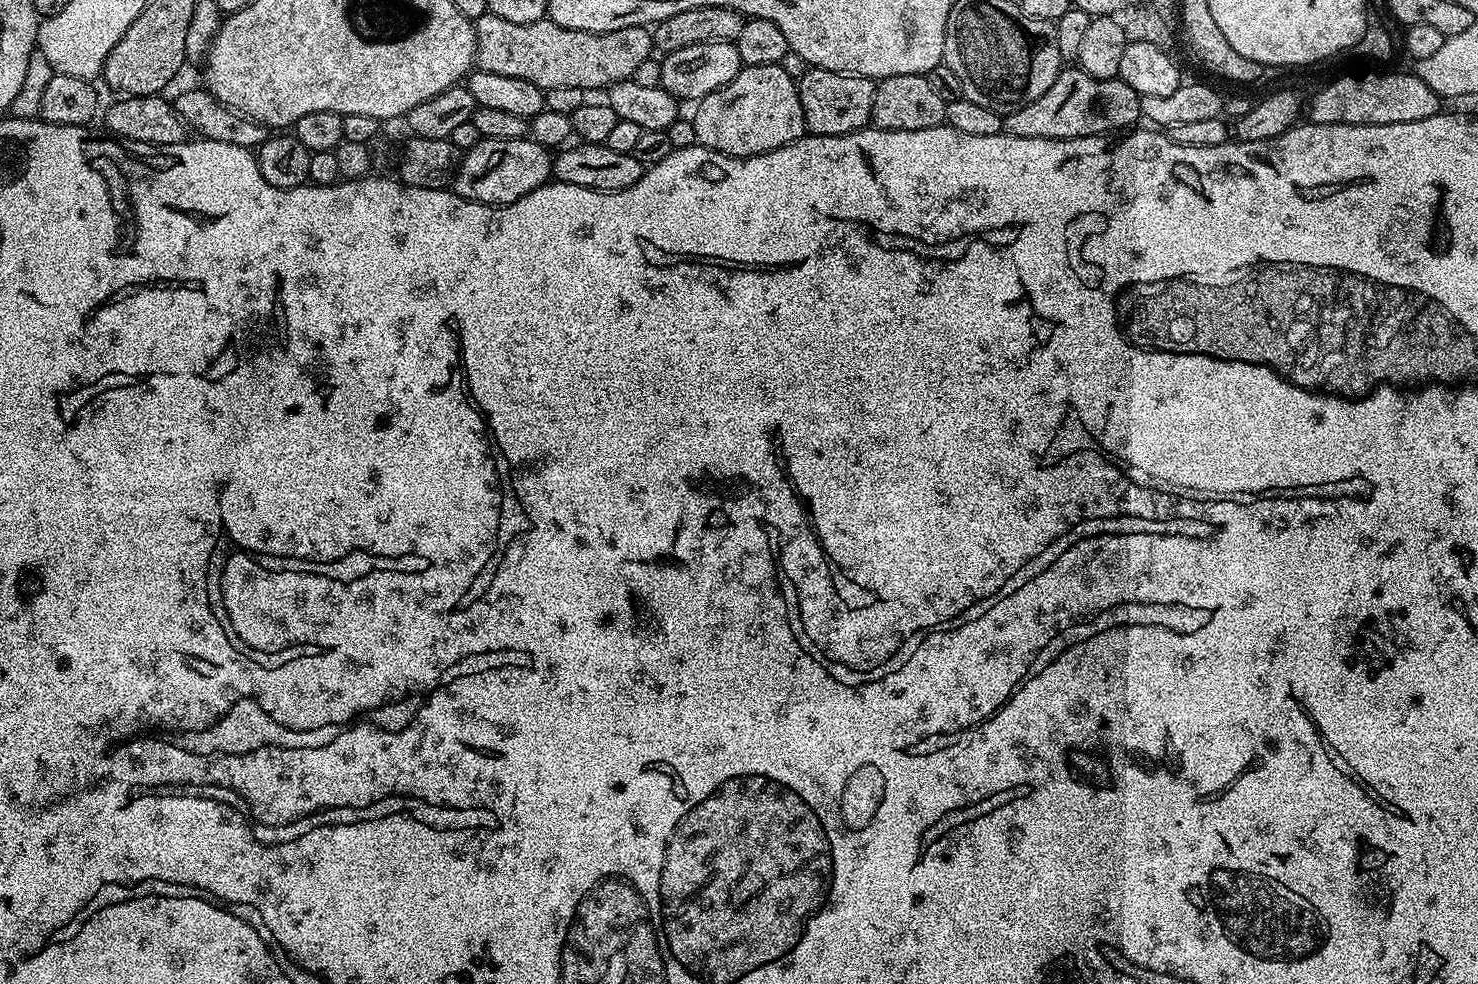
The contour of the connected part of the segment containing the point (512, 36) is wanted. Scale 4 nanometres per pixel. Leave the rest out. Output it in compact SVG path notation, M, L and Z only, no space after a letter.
M483 12L474 22L476 29L475 67L490 74L506 74L506 78L522 78L534 82L534 86L551 88L601 88L607 90L623 80L632 79L635 68L653 55L652 33L644 26L626 26L622 30L609 32L587 32L586 30L566 30L547 18L529 24L506 22L492 12Z

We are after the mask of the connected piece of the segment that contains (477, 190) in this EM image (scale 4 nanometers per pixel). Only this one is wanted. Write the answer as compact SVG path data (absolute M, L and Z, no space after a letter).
M482 138L459 157L454 173L454 190L462 198L479 204L509 204L530 190L538 190L553 179L553 153L537 140L490 140Z

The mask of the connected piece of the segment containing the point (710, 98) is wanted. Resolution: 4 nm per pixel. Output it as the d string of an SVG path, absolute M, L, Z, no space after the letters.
M779 64L744 66L726 86L703 96L695 105L696 113L690 116L696 135L696 143L727 156L757 156L770 150L778 150L805 135L804 115L797 81L786 74Z

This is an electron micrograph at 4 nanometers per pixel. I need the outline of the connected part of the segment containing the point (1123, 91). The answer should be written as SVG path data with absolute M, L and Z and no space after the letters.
M1078 66L1065 67L1054 78L1054 83L1050 85L1050 90L1042 94L1039 98L1034 98L1034 102L1026 102L1018 110L1007 113L1002 120L1003 135L1013 136L1014 138L1046 138L1047 140L1069 140L1070 138L1086 138L1087 136L1099 136L1111 133L1111 128L1116 130L1128 130L1133 127L1135 120L1141 119L1140 115L1140 95L1126 82L1120 79L1103 80L1094 78L1090 74L1083 72Z

